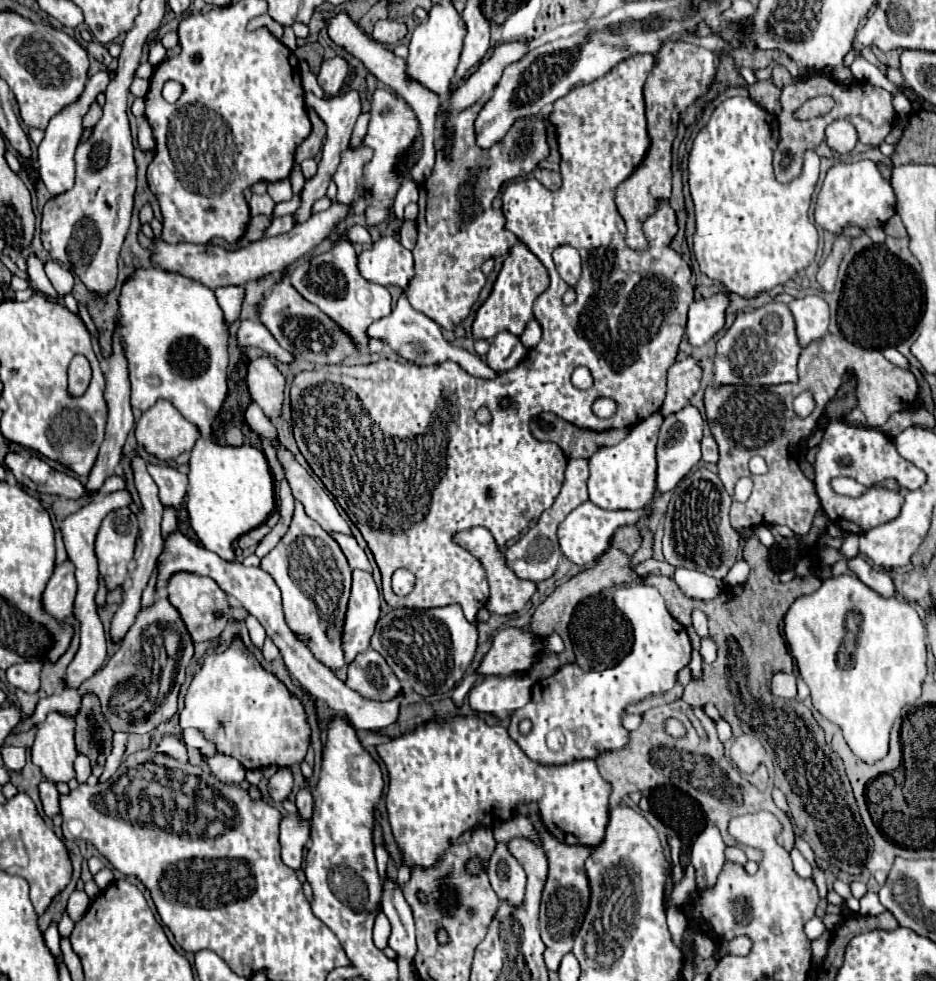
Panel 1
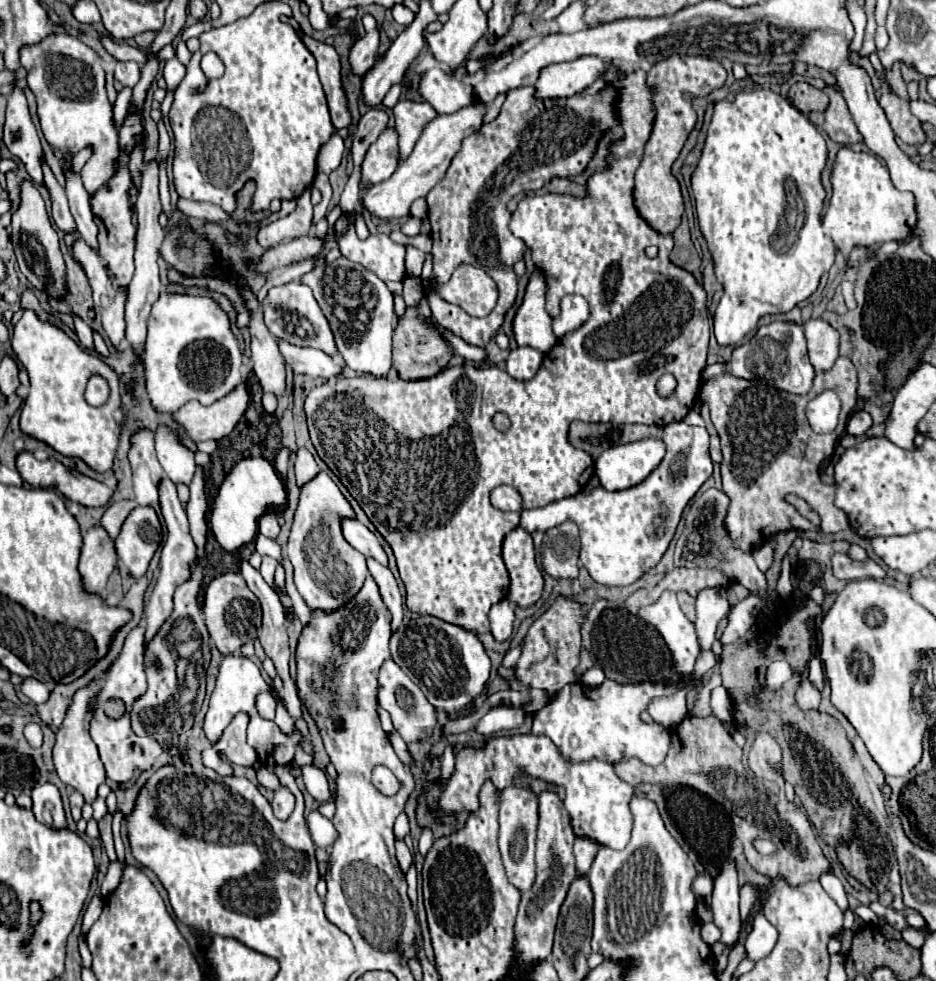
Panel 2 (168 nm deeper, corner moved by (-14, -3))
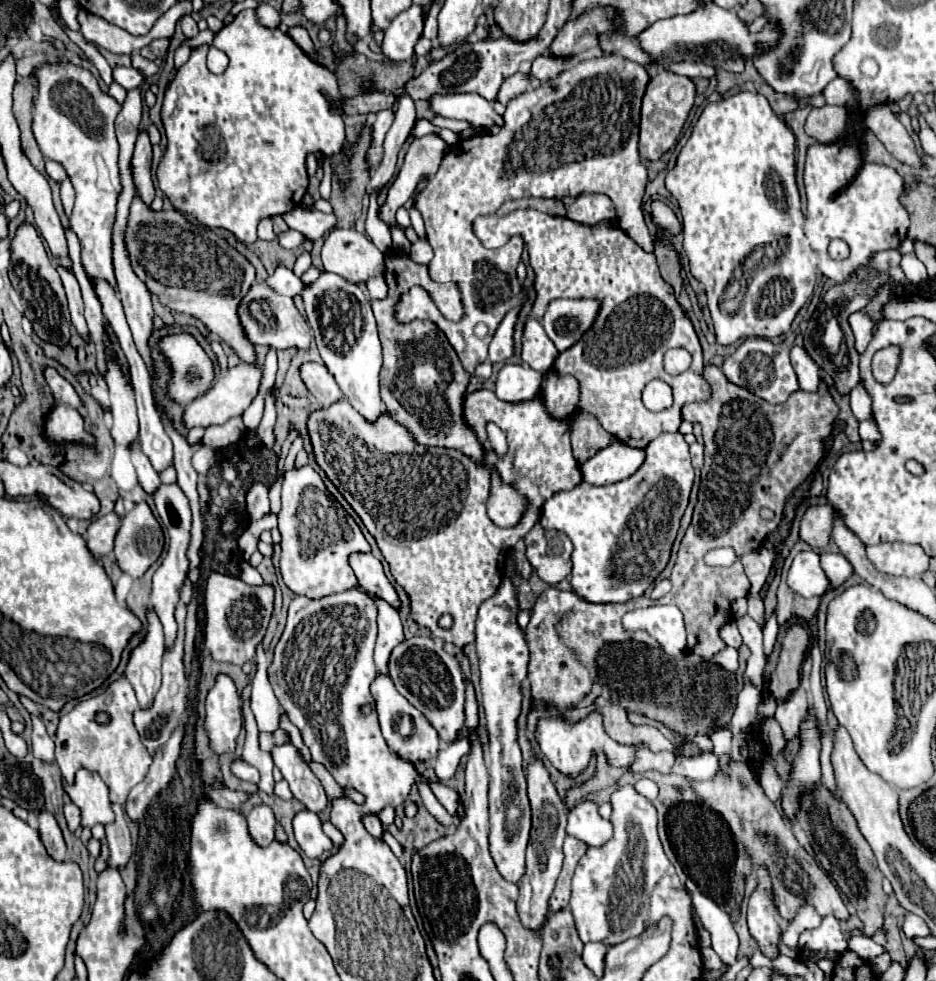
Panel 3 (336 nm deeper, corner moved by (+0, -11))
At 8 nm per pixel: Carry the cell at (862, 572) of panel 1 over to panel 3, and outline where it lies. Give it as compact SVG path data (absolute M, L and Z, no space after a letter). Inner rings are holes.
M799 552L791 564L787 582L791 590L805 598L821 596L829 590L829 578L821 568L817 552Z

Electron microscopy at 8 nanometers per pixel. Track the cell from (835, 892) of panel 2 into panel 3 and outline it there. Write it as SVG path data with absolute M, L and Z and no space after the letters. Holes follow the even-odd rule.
M827 916L823 924L815 930L807 930L799 938L803 950L847 950L847 936L839 928L835 916Z

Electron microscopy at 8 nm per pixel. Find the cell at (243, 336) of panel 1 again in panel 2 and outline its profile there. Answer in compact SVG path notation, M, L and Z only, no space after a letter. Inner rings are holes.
M283 340L279 342L279 348L285 362L293 368L295 374L307 374L311 378L329 380L329 378L337 378L343 372L343 366L335 364L335 360L321 350L293 346Z

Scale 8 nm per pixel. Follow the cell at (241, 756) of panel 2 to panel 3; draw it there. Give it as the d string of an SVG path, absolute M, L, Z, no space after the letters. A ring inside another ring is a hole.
M235 758L235 760L231 762L231 772L233 772L239 780L247 780L247 782L253 782L253 784L259 782L259 772L257 772L257 768L251 766L251 764L247 764L243 758Z

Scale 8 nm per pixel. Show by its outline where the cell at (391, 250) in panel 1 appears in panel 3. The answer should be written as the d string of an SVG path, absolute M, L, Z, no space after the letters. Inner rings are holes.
M333 228L321 248L321 260L323 268L327 272L339 274L341 278L355 282L355 284L365 284L373 276L383 276L385 272L385 254L379 252L379 248L363 234L357 230L343 230L343 228Z

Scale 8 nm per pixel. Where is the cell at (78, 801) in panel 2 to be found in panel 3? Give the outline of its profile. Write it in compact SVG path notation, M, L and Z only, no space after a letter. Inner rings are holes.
M69 802L69 804L63 806L63 814L65 814L69 830L75 832L75 826L79 826L79 808L73 802Z

